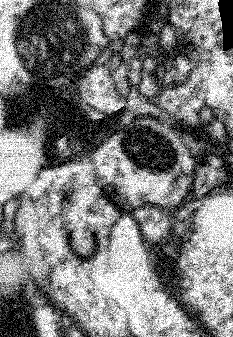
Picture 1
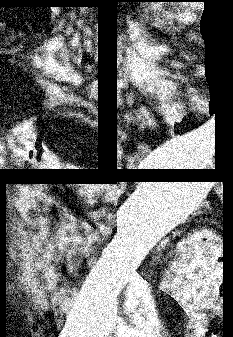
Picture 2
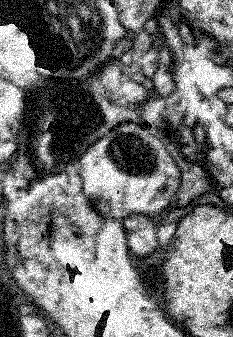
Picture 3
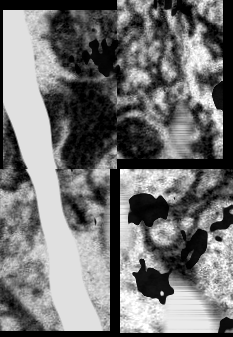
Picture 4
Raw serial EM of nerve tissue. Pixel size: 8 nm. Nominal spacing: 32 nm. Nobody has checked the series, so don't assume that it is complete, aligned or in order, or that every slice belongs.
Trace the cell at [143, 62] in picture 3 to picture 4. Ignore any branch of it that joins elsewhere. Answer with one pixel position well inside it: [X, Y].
[154, 50]

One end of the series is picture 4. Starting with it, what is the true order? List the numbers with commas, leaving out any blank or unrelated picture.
4, 3, 1, 2

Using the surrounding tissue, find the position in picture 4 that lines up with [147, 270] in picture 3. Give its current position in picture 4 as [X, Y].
[172, 261]

